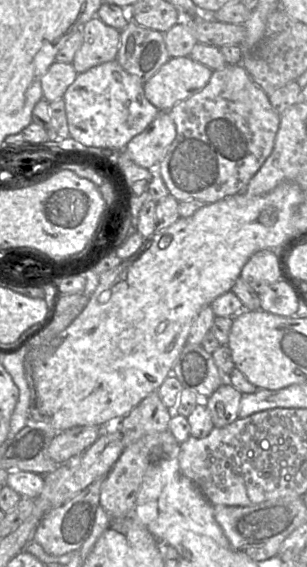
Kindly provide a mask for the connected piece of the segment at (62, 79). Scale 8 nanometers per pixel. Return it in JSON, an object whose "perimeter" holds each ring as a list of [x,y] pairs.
{"perimeter":[[[54,62],[41,80],[43,99],[49,103],[63,99],[77,74],[72,63]]]}

